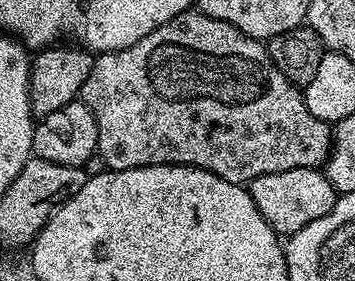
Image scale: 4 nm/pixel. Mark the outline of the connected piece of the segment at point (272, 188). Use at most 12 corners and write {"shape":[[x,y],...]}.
{"shape":[[293,167],[249,182],[257,211],[280,235],[329,215],[326,172]]}

